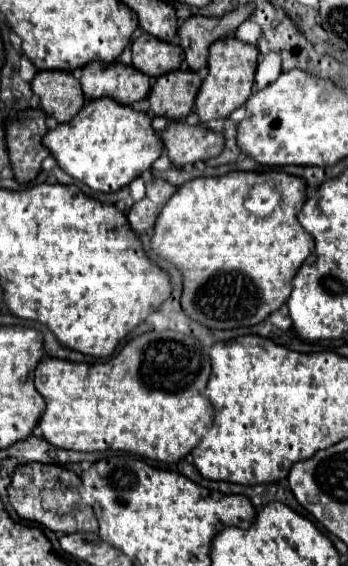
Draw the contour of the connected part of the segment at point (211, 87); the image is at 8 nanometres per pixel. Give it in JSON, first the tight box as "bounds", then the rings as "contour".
{"bounds":[194,37,258,123],"contour":[[[234,37],[216,41],[210,47],[208,55],[208,75],[204,77],[200,91],[194,99],[194,111],[200,123],[210,119],[226,119],[232,111],[242,107],[252,93],[254,85],[254,71],[258,63],[258,49],[256,45],[246,45]]]}

